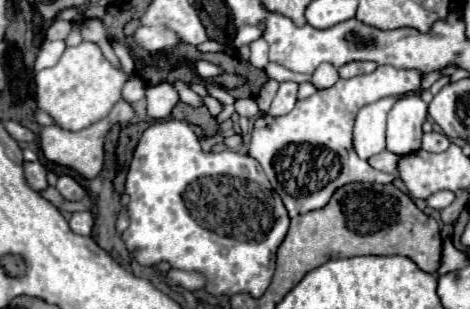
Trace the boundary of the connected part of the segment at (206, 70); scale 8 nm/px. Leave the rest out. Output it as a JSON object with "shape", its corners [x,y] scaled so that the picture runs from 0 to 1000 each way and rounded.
{"shape":[[[423,194],[413,210],[417,239],[432,259],[449,259],[472,236],[470,220],[436,194]]]}

